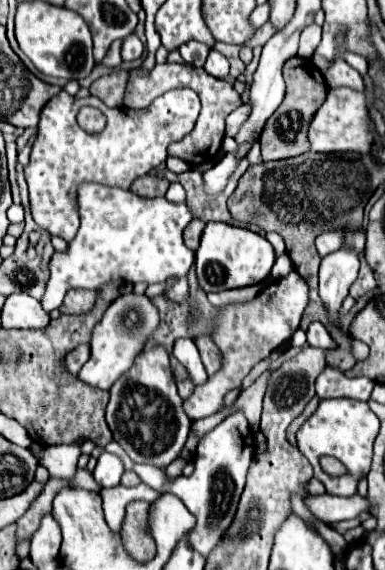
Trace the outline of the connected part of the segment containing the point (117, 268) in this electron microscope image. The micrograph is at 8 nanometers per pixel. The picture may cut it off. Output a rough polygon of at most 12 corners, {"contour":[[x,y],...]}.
{"contour":[[96,183],[54,253],[42,307],[114,281],[188,297],[186,203]]}

